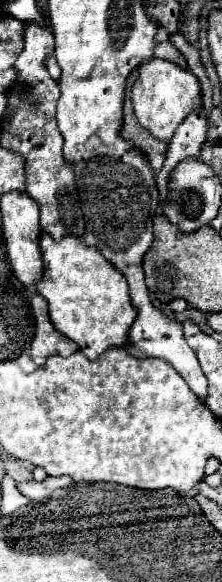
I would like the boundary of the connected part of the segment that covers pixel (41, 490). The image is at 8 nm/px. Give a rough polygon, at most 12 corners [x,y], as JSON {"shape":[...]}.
{"shape":[[48,476],[44,482],[20,482],[32,501],[49,498],[59,488],[72,486],[70,476]]}

